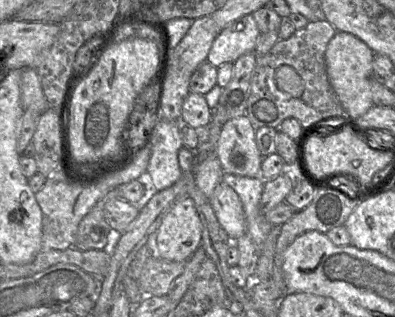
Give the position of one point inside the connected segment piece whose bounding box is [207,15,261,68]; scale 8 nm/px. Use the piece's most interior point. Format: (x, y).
(241, 37)

